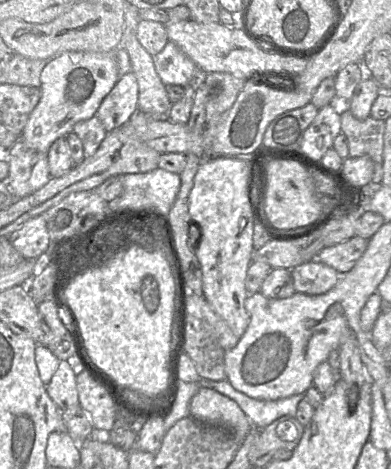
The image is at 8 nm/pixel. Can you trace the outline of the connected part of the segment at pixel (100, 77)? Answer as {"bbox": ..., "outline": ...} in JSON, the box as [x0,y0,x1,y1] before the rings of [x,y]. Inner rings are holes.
{"bbox":[20,51,119,153],"outline":[[[69,51],[50,59],[40,81],[40,100],[20,135],[27,148],[47,153],[58,138],[73,132],[76,123],[93,117],[119,80],[115,53]]]}

